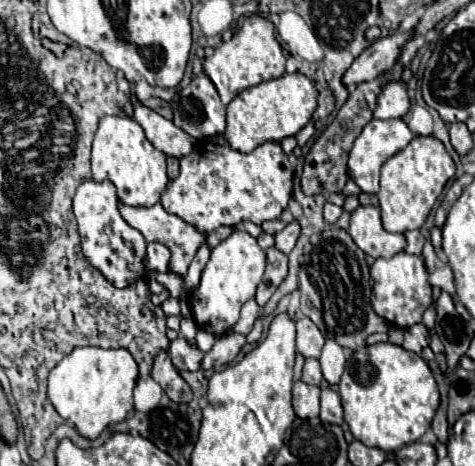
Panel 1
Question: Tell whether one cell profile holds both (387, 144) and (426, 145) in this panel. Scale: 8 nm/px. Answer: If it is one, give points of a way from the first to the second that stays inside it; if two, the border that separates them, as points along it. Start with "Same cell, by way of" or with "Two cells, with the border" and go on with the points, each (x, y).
Two cells, with the border (376, 193), (379, 193), (380, 190), (381, 166), (391, 156), (404, 150), (414, 136)

